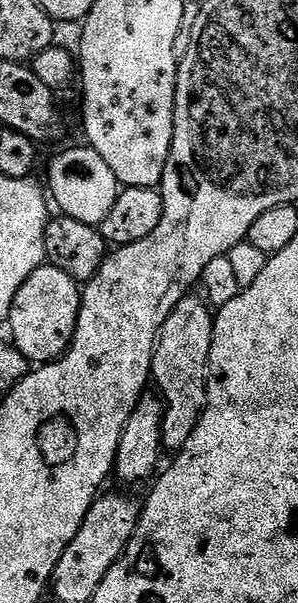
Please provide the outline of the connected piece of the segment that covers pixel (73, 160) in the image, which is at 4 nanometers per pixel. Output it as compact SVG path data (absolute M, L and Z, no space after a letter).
M80 144L63 150L51 158L47 166L46 189L52 203L59 202L58 213L65 218L76 218L81 224L99 227L101 220L109 213L113 201L113 179L109 172L109 164L97 156L91 146Z

